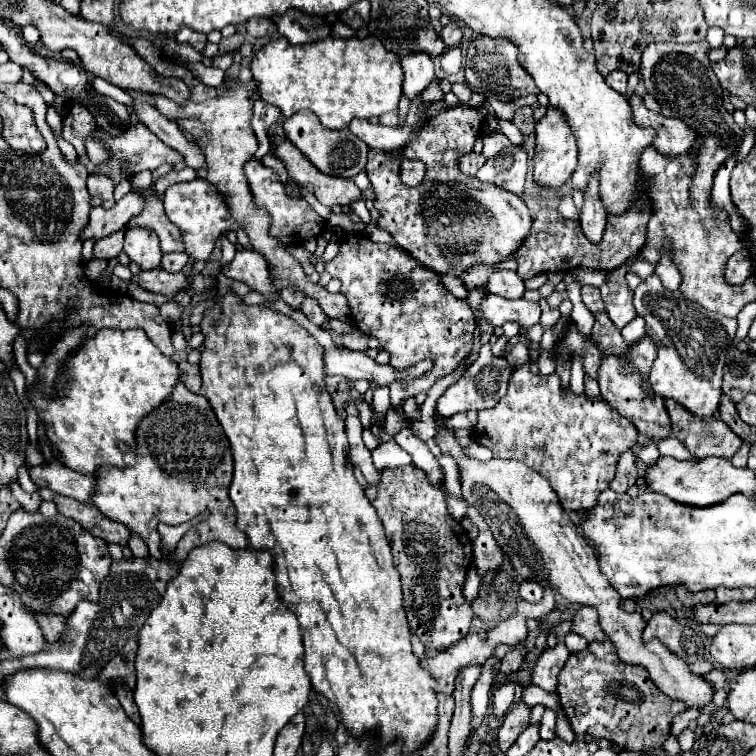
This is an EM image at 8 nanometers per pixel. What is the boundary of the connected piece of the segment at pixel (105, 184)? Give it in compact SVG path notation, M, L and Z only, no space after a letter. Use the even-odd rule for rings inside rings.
M90 176L88 178L88 192L90 196L98 196L102 200L114 198L114 184L106 176Z

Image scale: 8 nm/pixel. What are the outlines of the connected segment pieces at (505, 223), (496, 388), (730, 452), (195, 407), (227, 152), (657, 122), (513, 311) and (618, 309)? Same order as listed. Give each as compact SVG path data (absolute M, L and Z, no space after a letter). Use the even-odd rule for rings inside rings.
M460 104L434 118L428 118L420 128L418 138L412 144L404 146L398 156L392 156L392 152L382 152L382 150L376 150L376 154L368 154L366 174L376 192L374 208L380 212L380 218L376 224L388 230L394 242L402 250L408 250L420 264L440 274L460 276L460 272L464 272L464 268L470 268L472 264L494 266L502 262L512 252L516 252L516 246L522 244L524 236L530 232L530 226L532 226L530 212L520 196L506 192L494 184L480 182L478 178L468 178L458 168L458 156L474 148L474 142L482 132L482 124L484 124L484 116L476 108ZM404 158L416 158L426 164L426 178L420 186L410 188L400 182L398 172L400 172L400 162Z
M486 344L486 346L480 348L480 356L468 368L468 372L438 398L436 410L442 416L452 416L452 414L464 412L464 410L484 410L484 408L492 408L500 400L500 396L504 396L504 392L508 388L510 376L512 376L512 366L502 356L494 356L490 352L490 344Z
M666 400L666 410L672 420L672 436L676 436L696 458L718 456L730 460L742 446L742 440L720 418L700 424L700 420L692 420L674 400Z
M182 382L172 392L172 398L166 400L152 416L146 416L138 424L136 432L138 440L138 454L136 454L136 464L130 468L104 468L100 476L96 476L96 496L92 498L94 506L100 508L104 516L110 520L116 520L124 526L128 526L134 534L138 534L150 548L150 556L164 560L162 546L160 546L160 534L156 530L158 524L182 524L192 520L194 516L202 512L218 512L220 506L220 518L206 518L206 542L218 540L228 544L234 550L244 550L248 548L248 536L236 528L236 510L234 504L228 496L228 486L232 480L232 450L228 444L228 438L220 430L220 424L204 396L188 392Z
M240 82L232 88L228 88L222 96L216 96L212 100L206 100L202 104L194 104L188 102L184 106L172 102L166 96L154 96L154 106L156 110L160 110L168 120L178 122L180 128L184 128L186 132L190 132L196 140L196 144L204 150L206 160L208 160L208 180L212 184L216 184L216 188L226 196L228 200L228 208L234 216L234 220L238 220L240 224L246 224L246 234L252 240L252 246L256 252L264 254L264 258L268 260L268 266L272 268L272 282L274 286L280 288L300 288L306 296L312 296L320 302L320 306L324 308L326 316L330 318L340 318L340 320L348 320L350 316L350 308L344 300L342 294L330 294L326 288L312 284L302 266L286 252L286 248L276 242L274 238L268 236L268 212L264 212L262 208L256 208L256 204L252 204L252 194L244 176L244 164L254 156L256 148L258 148L258 140L254 136L254 130L250 126L252 120L252 102L248 100L248 96L256 90L256 84L250 82L248 86L242 86Z
M638 94L630 96L630 106L634 112L634 122L638 126L650 126L654 128L656 136L652 140L652 146L666 156L680 156L686 154L694 142L694 130L688 128L682 120L666 118L662 114L650 112L644 106L644 100Z
M488 294L486 298L482 298L478 312L480 312L482 320L490 322L492 326L502 326L508 320L514 320L522 326L532 326L532 324L538 324L540 304L528 302L524 298L506 300L496 294Z
M632 257L622 265L622 268L608 272L612 276L612 280L604 282L600 286L602 300L606 304L606 312L608 312L610 320L616 324L616 328L626 326L636 316L636 310L632 306L632 294L634 292L626 286L626 280L624 280L626 272L636 260L637 257Z

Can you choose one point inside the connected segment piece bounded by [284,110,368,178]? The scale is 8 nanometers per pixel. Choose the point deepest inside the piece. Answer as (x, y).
(336, 152)

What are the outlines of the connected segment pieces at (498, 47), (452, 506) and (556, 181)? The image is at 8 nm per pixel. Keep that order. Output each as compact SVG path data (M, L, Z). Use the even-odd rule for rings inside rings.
M488 36L474 38L466 54L466 80L470 88L474 88L476 92L494 92L498 96L516 96L516 98L526 94L538 94L540 90L536 88L532 76L524 72L516 56L518 48L504 38L488 38Z
M448 496L448 512L452 512L452 516L456 516L456 520L462 520L462 516L466 514L466 502L458 500L454 496Z
M548 106L544 118L534 124L534 132L536 132L534 180L540 186L558 188L570 178L570 174L574 172L574 168L578 164L578 142L576 142L576 136L572 132L572 128L568 126L564 112L560 112L556 106Z

